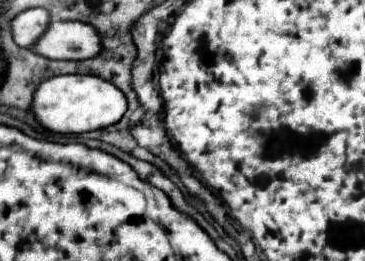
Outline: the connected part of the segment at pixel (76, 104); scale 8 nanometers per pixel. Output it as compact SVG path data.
M56 75L38 85L30 111L52 133L86 133L118 123L126 111L126 97L110 81L96 75Z

